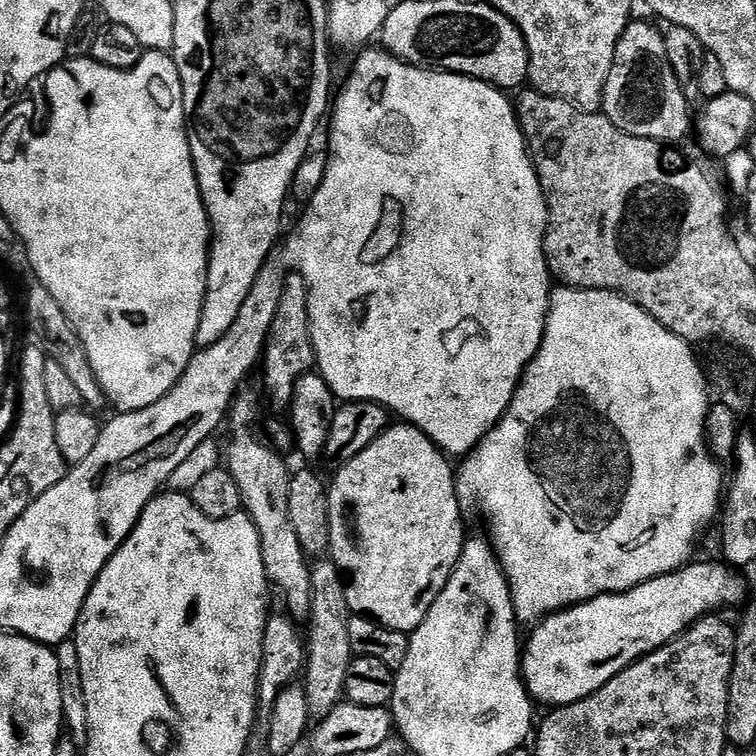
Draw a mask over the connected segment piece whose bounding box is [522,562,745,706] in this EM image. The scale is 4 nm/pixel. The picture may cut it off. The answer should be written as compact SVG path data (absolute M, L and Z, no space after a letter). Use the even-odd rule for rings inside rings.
M689 562L676 572L654 578L650 582L631 588L628 592L618 592L607 596L596 596L582 604L573 604L561 612L553 612L535 625L536 628L522 644L522 675L528 687L528 695L533 701L540 700L547 706L573 704L606 686L626 666L646 654L658 650L664 644L681 636L685 630L696 623L701 616L715 613L731 604L745 603L744 580L739 571L733 570L723 562L717 564L696 564Z

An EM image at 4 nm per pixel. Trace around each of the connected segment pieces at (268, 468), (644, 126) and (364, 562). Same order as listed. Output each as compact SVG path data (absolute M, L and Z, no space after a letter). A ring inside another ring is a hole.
M247 390L241 391L239 395L237 395L236 399L232 402L232 407L230 409L230 424L232 420L233 432L232 437L230 437L228 440L228 450L226 446L226 467L230 475L234 478L234 482L238 482L238 490L240 491L240 503L242 505L243 511L256 524L256 529L258 530L260 541L262 542L262 562L266 566L266 574L268 575L269 581L271 581L275 587L276 584L278 587L280 587L280 592L282 595L284 595L285 602L288 603L289 610L287 609L287 611L291 613L291 615L295 617L297 621L304 622L307 621L308 615L312 612L312 587L310 586L310 574L312 573L312 569L310 567L310 560L307 560L307 558L304 557L304 548L302 545L300 545L303 544L302 537L298 535L296 528L292 524L292 507L290 506L290 482L292 481L292 476L290 475L290 471L288 472L287 462L284 461L287 459L285 459L285 457L281 455L281 453L277 451L271 443L265 442L265 444L263 444L263 442L260 441L260 438L262 439L261 433L259 432L258 434L255 432L256 423L259 422L260 424L262 420L262 417L260 418L260 400L262 404L262 396L259 391L256 392L247 392Z
M632 20L620 36L604 83L602 112L618 130L634 138L656 140L661 146L669 146L690 132L694 116L688 113L686 89L674 78L670 58L666 58L664 33L654 25L647 20Z
M396 422L387 427L380 436L374 438L356 457L341 463L335 469L337 470L336 477L330 480L328 484L326 537L328 536L328 548L332 551L329 552L330 559L340 569L340 574L346 581L344 589L346 590L346 602L348 603L349 613L358 616L368 616L372 620L379 622L382 626L409 634L415 632L416 627L424 621L430 606L434 606L438 594L442 594L446 582L450 582L450 574L454 574L454 566L458 566L458 558L462 554L466 539L464 516L460 513L462 497L456 486L457 473L454 471L454 464L452 468L451 463L453 464L453 461L445 453L441 452L436 447L436 443L422 430L418 430L407 422Z

